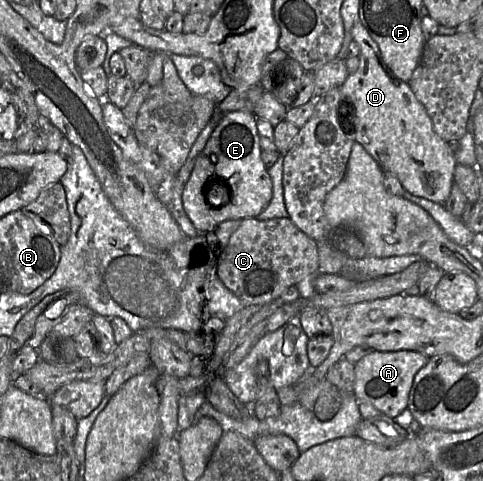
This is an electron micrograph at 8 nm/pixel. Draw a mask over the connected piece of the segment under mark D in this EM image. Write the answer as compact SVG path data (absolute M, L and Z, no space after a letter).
M361 22L353 26L352 38L360 46L360 63L356 72L340 86L340 116L345 118L352 131L355 130L355 142L362 145L382 170L396 176L405 191L444 205L457 166L450 143L434 131L425 107L409 84L398 79L386 65L378 45Z

